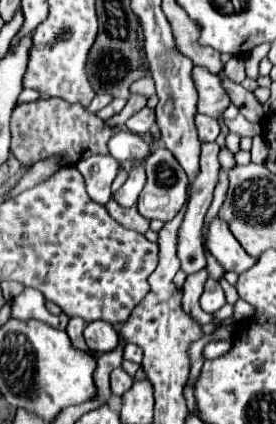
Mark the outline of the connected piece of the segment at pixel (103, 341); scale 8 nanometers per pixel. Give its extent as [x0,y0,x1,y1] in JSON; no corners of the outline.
[85,321,119,355]

